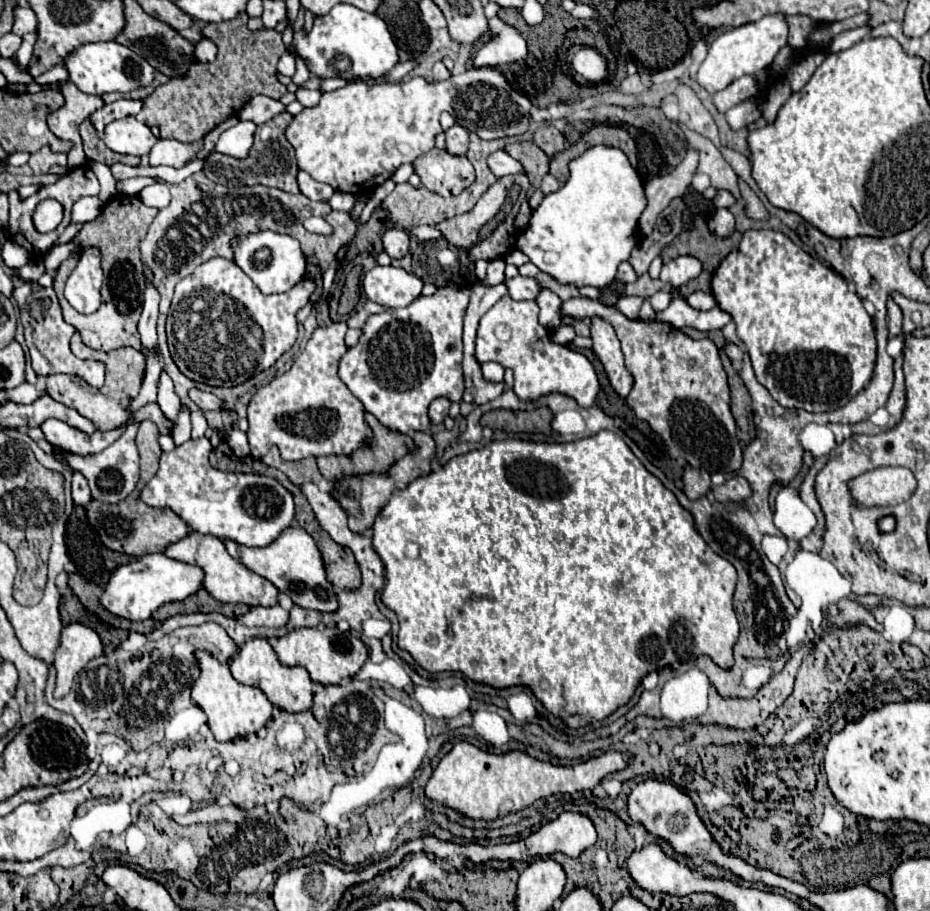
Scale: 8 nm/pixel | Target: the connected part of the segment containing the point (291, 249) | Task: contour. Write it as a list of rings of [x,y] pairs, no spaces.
[[[273,230],[241,234],[231,240],[231,248],[233,248],[235,264],[259,286],[263,294],[285,292],[305,276],[305,268],[307,268],[305,254],[301,252],[299,242],[287,234],[279,234]]]

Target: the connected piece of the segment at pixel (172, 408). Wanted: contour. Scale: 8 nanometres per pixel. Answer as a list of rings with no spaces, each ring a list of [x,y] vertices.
[[[167,372],[161,374],[157,404],[159,404],[161,412],[163,412],[169,420],[175,420],[175,418],[177,418],[177,412],[179,412],[181,402],[179,402],[179,396],[175,394],[175,390],[173,390],[173,382],[171,382],[171,378],[167,376]]]

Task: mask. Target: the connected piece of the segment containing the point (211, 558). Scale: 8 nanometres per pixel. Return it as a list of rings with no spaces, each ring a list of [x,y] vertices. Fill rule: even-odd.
[[[191,530],[185,538],[167,546],[163,554],[173,560],[181,560],[181,562],[199,566],[205,572],[203,588],[219,602],[233,602],[233,604],[247,604],[247,606],[273,606],[273,604],[277,604],[279,590],[267,578],[251,572],[239,560],[235,560],[225,550],[223,542],[211,534],[199,534],[199,532]]]

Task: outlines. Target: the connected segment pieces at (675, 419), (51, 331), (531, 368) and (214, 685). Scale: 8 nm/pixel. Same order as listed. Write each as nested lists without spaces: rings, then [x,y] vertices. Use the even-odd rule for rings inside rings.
[[[573,298],[569,302],[563,302],[561,312],[573,318],[579,318],[579,314],[589,318],[599,316],[615,328],[625,356],[625,366],[633,376],[633,390],[627,396],[627,404],[633,408],[639,420],[645,420],[663,438],[671,458],[685,458],[689,464],[697,468],[705,468],[707,472],[723,472],[723,474],[735,472],[741,466],[741,446],[735,432],[737,426],[729,412],[727,376],[721,366],[717,346],[709,338],[693,340],[667,322],[639,320],[639,318],[631,320],[625,314],[621,314],[615,306],[605,306],[595,300]]]
[[[25,282],[13,290],[13,298],[17,300],[21,310],[21,324],[25,328],[25,342],[29,348],[33,370],[41,376],[59,374],[59,372],[75,374],[93,388],[101,388],[105,382],[105,364],[97,360],[81,360],[71,352],[69,340],[75,334],[75,328],[63,320],[61,306],[53,288],[43,288],[37,282]]]
[[[503,296],[479,320],[475,358],[479,362],[493,360],[505,368],[511,368],[515,376],[515,394],[521,400],[535,400],[543,394],[561,392],[575,398],[577,404],[583,408],[593,406],[595,396],[599,392],[599,382],[593,364],[583,354],[573,352],[567,346],[551,344],[549,330],[545,330],[537,322],[537,314],[537,302],[517,302],[511,296]]]
[[[195,650],[195,658],[197,658],[201,674],[191,688],[191,698],[207,714],[207,718],[209,718],[207,724],[209,724],[211,732],[215,734],[215,738],[225,742],[225,740],[233,740],[235,736],[245,736],[247,732],[257,732],[259,728],[263,728],[273,712],[273,706],[267,700],[267,696],[255,686],[247,686],[247,684],[237,682],[231,676],[229,666],[221,664],[209,652]]]

